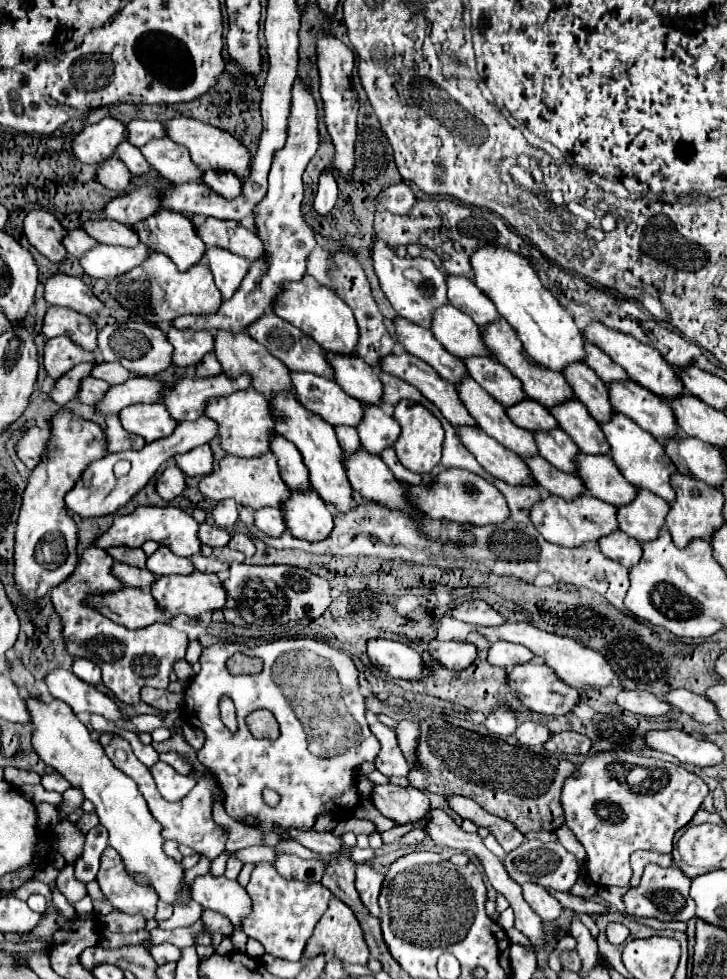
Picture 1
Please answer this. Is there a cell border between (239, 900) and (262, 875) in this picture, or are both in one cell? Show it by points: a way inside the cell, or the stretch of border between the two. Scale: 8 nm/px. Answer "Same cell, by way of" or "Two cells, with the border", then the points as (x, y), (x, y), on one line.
Two cells, with the border (242, 931), (242, 923), (250, 916), (250, 913), (253, 909), (252, 899), (250, 899), (250, 895), (248, 895), (248, 892), (246, 891), (245, 887)

